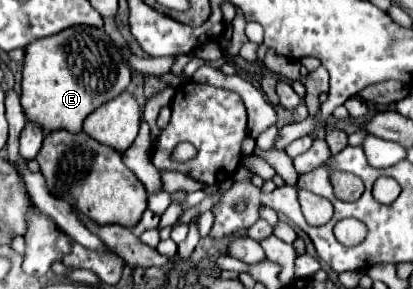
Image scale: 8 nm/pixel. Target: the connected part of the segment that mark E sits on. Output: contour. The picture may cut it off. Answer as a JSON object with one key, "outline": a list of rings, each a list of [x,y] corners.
{"outline":[[[73,26],[55,36],[39,38],[25,48],[25,66],[23,66],[23,82],[21,82],[21,106],[27,120],[41,124],[43,134],[55,130],[79,132],[83,120],[105,102],[123,94],[123,90],[131,82],[131,70],[125,64],[117,44],[99,28],[91,26]]]}

